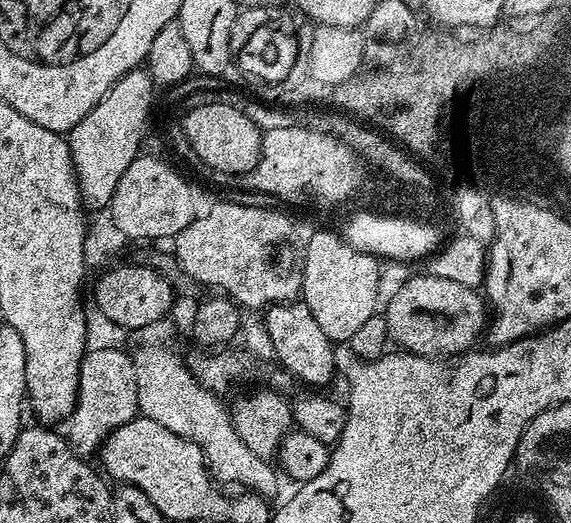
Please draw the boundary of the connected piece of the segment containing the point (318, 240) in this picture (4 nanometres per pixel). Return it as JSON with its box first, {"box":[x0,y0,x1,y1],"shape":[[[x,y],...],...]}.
{"box":[302,229,382,344],"shape":[[[335,229],[320,230],[312,239],[309,237],[306,243],[302,301],[310,308],[310,312],[314,312],[314,320],[318,320],[322,332],[326,332],[333,344],[351,343],[358,327],[365,320],[370,320],[372,314],[377,313],[376,301],[382,298],[379,288],[381,263],[374,255],[354,251]]]}

